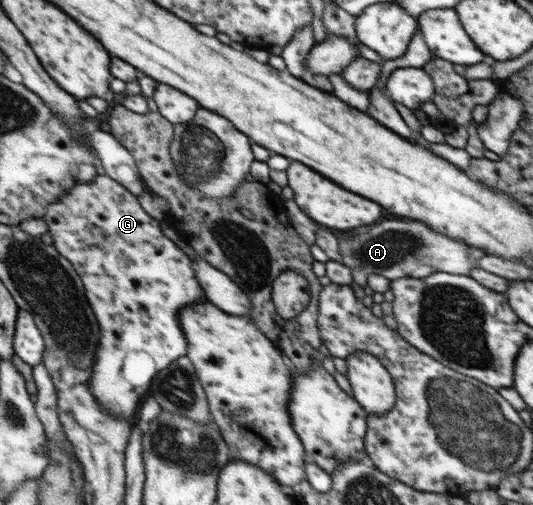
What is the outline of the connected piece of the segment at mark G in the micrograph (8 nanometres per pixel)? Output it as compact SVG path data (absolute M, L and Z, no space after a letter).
M100 172L91 181L76 183L65 195L62 195L56 202L48 205L46 212L42 217L48 225L48 230L54 240L53 247L64 257L69 260L76 269L78 276L84 284L85 293L87 294L88 302L91 309L94 311L97 318L100 330L101 339L99 340L97 351L95 352L95 363L93 366L93 374L89 380L89 389L103 408L107 408L111 414L119 416L119 418L131 418L136 412L138 404L142 404L151 390L152 379L166 366L170 366L175 360L187 354L187 340L184 338L181 323L179 322L179 314L185 305L193 305L194 303L203 303L208 301L198 279L195 277L192 259L180 248L177 244L170 240L163 232L161 221L151 217L139 203L137 196L132 194L125 186L116 182L108 175Z

